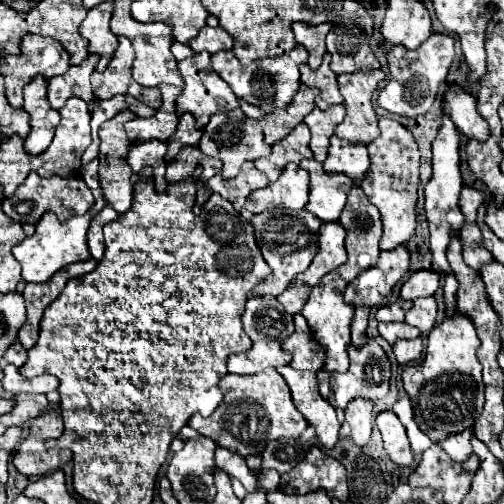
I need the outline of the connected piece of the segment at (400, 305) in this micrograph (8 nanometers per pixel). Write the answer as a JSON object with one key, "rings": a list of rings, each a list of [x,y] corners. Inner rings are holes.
{"rings":[[[396,300],[392,304],[380,306],[376,310],[376,320],[378,322],[402,322],[404,320],[404,314],[410,308],[412,308],[412,302],[410,300]]]}

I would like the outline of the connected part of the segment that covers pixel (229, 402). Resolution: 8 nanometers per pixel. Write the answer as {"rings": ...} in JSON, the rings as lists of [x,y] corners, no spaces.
{"rings":[[[268,368],[254,376],[226,374],[224,378],[220,378],[220,388],[224,390],[224,400],[214,410],[214,414],[208,418],[196,414],[188,424],[202,436],[212,438],[220,446],[230,448],[240,456],[260,454],[260,450],[264,450],[268,442],[278,438],[298,438],[308,426],[304,416],[296,410],[288,384],[276,368]]]}

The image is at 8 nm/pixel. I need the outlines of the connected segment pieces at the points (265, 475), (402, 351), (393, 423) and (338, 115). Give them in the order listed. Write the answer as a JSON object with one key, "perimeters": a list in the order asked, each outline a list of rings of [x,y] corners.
{"perimeters":[[[[262,470],[260,482],[262,482],[262,486],[264,486],[266,490],[274,490],[274,488],[278,488],[278,484],[280,484],[280,474],[276,474],[274,470]]],[[[400,340],[394,344],[394,356],[398,360],[398,364],[408,364],[414,362],[422,356],[422,340]]],[[[390,410],[380,412],[376,416],[376,426],[378,426],[380,434],[382,434],[384,450],[388,452],[390,460],[400,464],[400,466],[410,466],[414,456],[412,456],[412,450],[410,450],[406,430],[404,430],[402,422],[398,420],[398,416],[394,412],[390,412]]],[[[334,104],[328,110],[314,108],[306,118],[304,124],[312,130],[312,140],[310,140],[310,150],[314,152],[314,158],[318,162],[326,160],[328,146],[330,146],[330,136],[334,134],[336,124],[342,122],[346,108],[342,104]]]]}

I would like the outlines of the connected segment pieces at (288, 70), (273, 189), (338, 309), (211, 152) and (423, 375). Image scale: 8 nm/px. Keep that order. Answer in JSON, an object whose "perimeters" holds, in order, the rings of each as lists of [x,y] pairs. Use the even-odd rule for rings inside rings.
{"perimeters":[[[[296,46],[290,54],[286,56],[274,56],[274,58],[264,58],[264,60],[256,60],[248,66],[244,66],[232,52],[220,52],[220,54],[212,54],[212,68],[230,84],[232,92],[238,98],[244,98],[246,102],[258,106],[260,110],[276,110],[276,108],[286,108],[298,86],[300,86],[300,72],[298,66],[304,64],[308,60],[308,50],[304,50],[304,46]]],[[[286,166],[276,182],[270,182],[266,188],[252,192],[246,198],[244,208],[252,214],[268,212],[274,208],[292,208],[300,210],[308,202],[308,172],[300,166]]],[[[328,272],[318,284],[316,288],[310,290],[310,296],[308,296],[308,302],[302,310],[304,318],[308,320],[310,328],[314,330],[316,334],[316,340],[326,348],[326,364],[324,364],[324,370],[332,372],[332,370],[338,370],[338,372],[346,372],[348,370],[348,354],[346,354],[346,346],[350,344],[350,322],[352,322],[352,316],[354,316],[354,306],[352,304],[346,304],[342,294],[344,294],[344,288],[346,288],[346,282],[340,278],[338,272]]],[[[236,108],[236,110],[224,112],[224,114],[214,114],[210,118],[210,122],[204,128],[204,134],[200,138],[200,150],[208,156],[218,156],[224,162],[222,176],[234,178],[246,160],[256,160],[256,158],[268,156],[272,148],[264,142],[262,122],[248,118],[240,108]]],[[[456,312],[446,316],[442,324],[428,334],[424,360],[414,366],[406,366],[402,372],[402,382],[412,400],[418,428],[426,432],[432,442],[440,442],[448,434],[472,428],[484,406],[482,366],[476,358],[478,346],[480,338],[476,338],[472,320]]]]}

